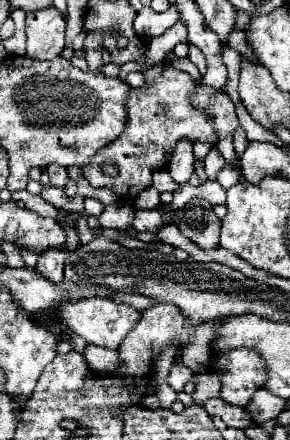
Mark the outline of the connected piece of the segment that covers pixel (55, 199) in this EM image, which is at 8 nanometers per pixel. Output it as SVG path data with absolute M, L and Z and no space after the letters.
M44 186L42 192L40 192L40 196L42 196L46 202L50 202L50 204L54 204L56 208L62 208L62 210L74 210L74 212L78 212L78 214L80 214L80 210L84 210L84 198L80 196L80 206L70 206L70 202L68 202L68 198L64 196L64 190L62 190L62 188Z

